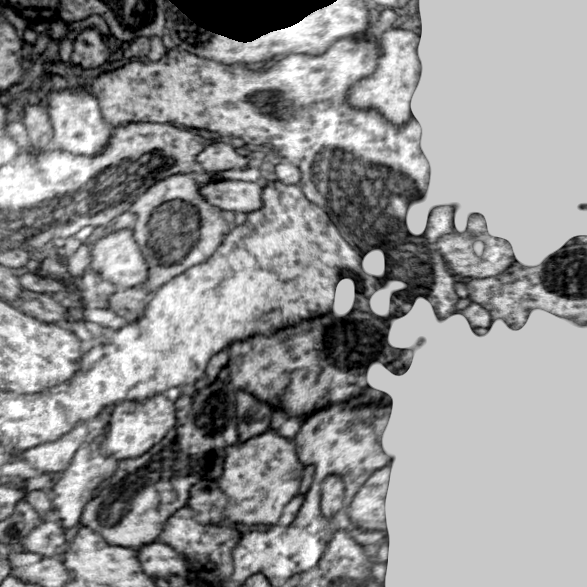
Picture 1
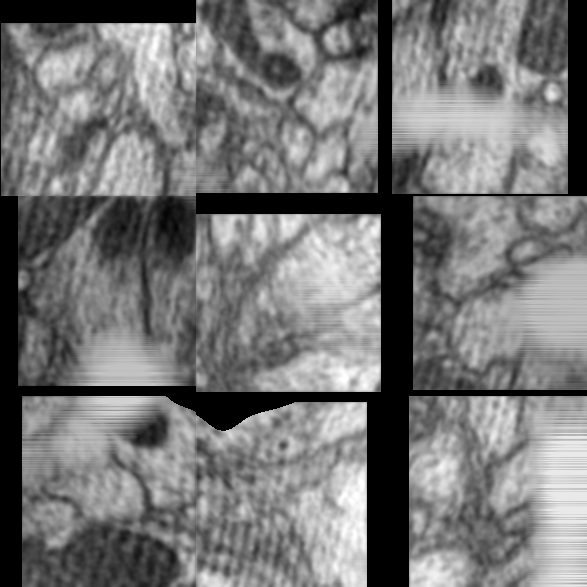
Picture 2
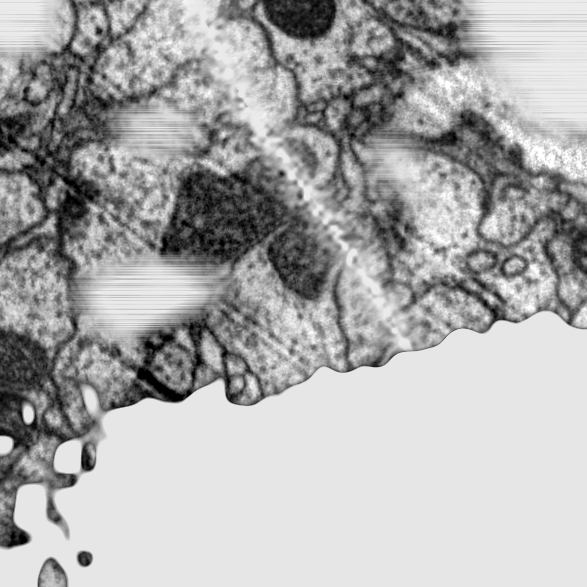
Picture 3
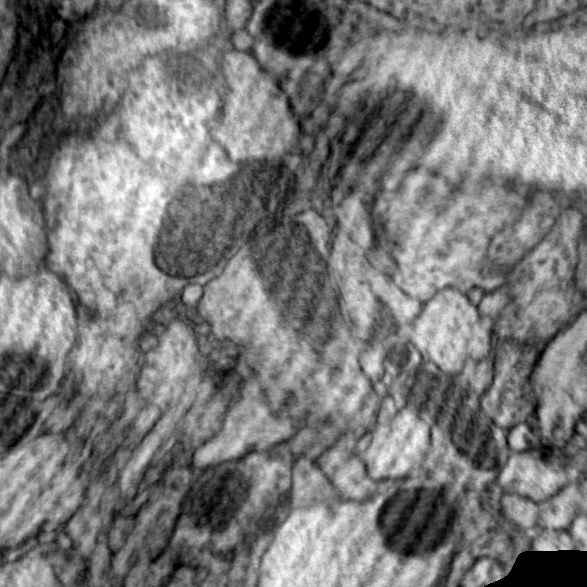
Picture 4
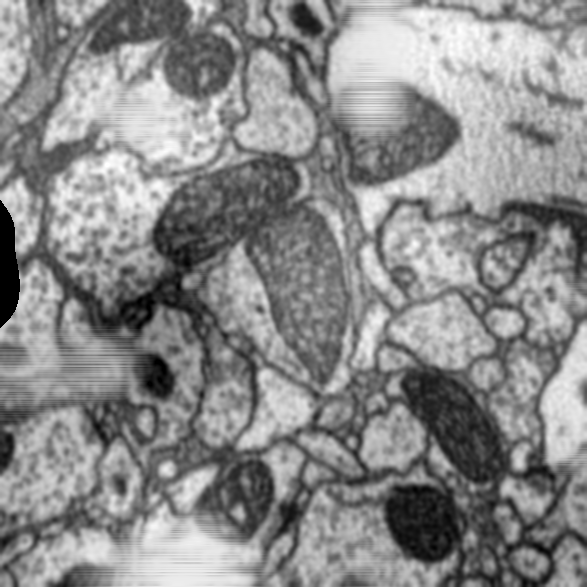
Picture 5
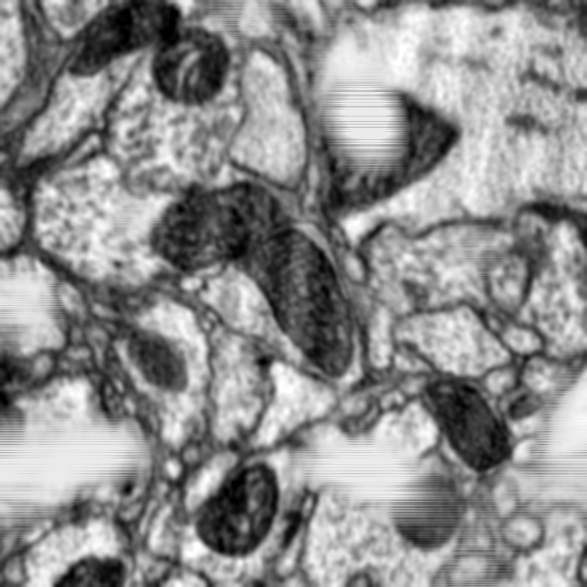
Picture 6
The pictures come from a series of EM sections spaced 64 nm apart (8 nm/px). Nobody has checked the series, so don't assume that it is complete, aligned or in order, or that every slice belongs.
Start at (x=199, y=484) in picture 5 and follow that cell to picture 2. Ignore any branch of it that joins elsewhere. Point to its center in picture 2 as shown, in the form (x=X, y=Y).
(x=499, y=577)

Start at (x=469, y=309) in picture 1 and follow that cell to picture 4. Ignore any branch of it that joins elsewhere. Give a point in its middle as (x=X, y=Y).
(x=319, y=157)

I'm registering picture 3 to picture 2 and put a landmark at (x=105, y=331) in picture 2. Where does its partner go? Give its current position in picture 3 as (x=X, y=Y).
(x=291, y=345)

